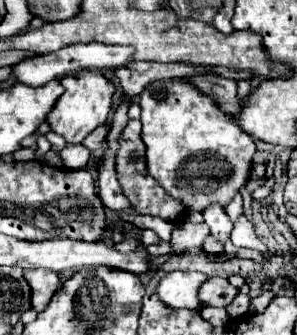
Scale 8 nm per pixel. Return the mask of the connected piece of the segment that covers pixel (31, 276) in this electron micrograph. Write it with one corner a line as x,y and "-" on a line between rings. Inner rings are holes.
24,270
24,274
32,288
32,308
36,312
46,310
50,298
60,286
58,274
54,274
52,270

